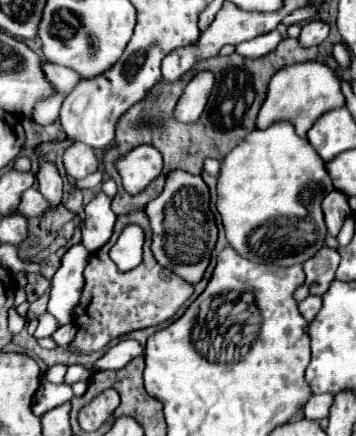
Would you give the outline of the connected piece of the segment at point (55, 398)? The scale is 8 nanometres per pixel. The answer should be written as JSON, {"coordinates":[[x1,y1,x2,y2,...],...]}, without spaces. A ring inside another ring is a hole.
{"coordinates":[[43,373,41,385,39,385,39,389,35,393,35,399,33,399,33,405,31,405,31,411,33,411,33,415,41,417,49,409,67,403,67,401,71,400,71,397,74,397,74,393,69,385,65,385,65,383,61,383,61,385,51,383,47,379,47,375]]}

